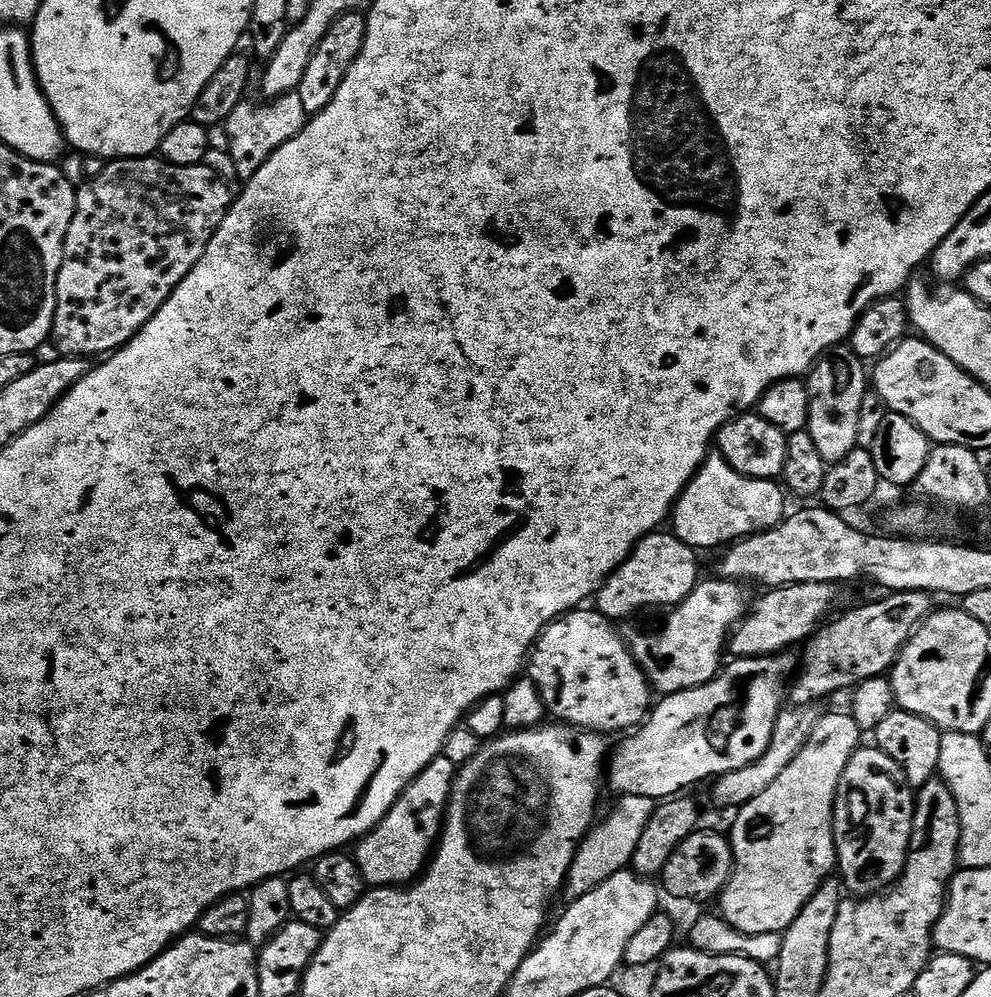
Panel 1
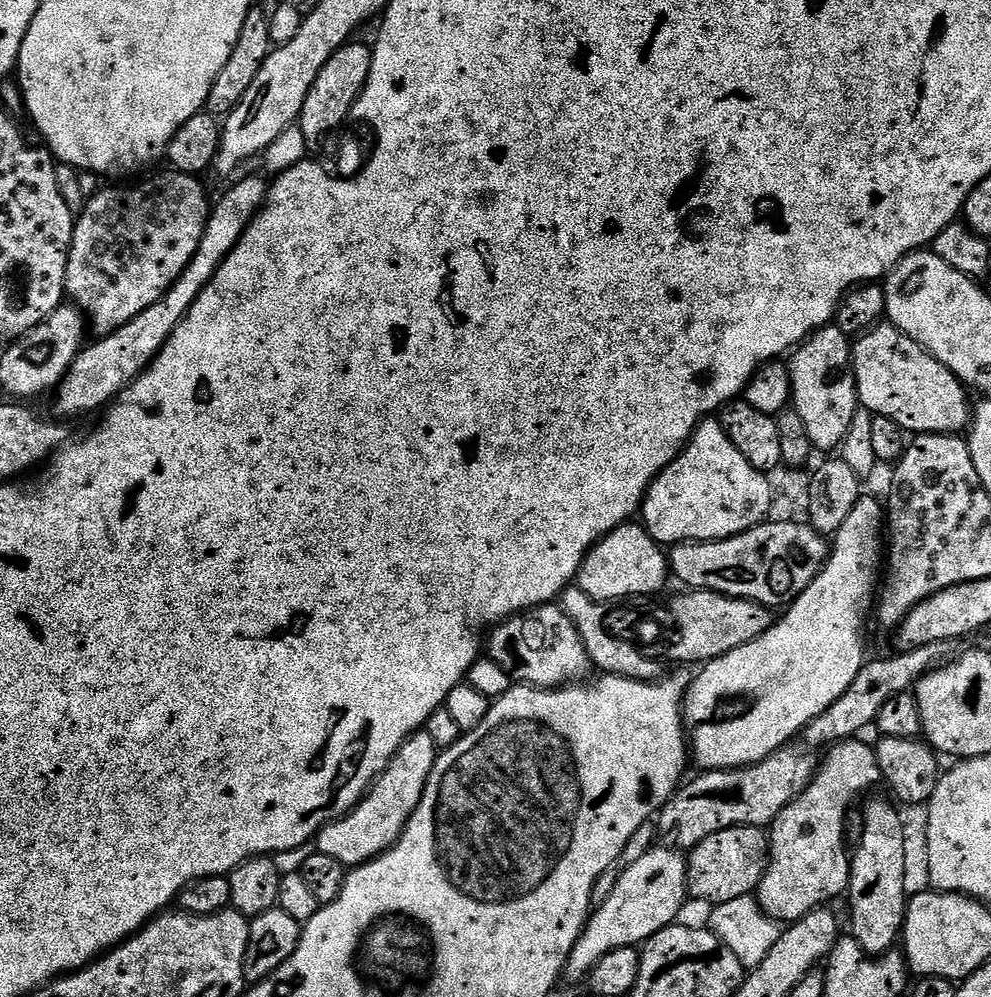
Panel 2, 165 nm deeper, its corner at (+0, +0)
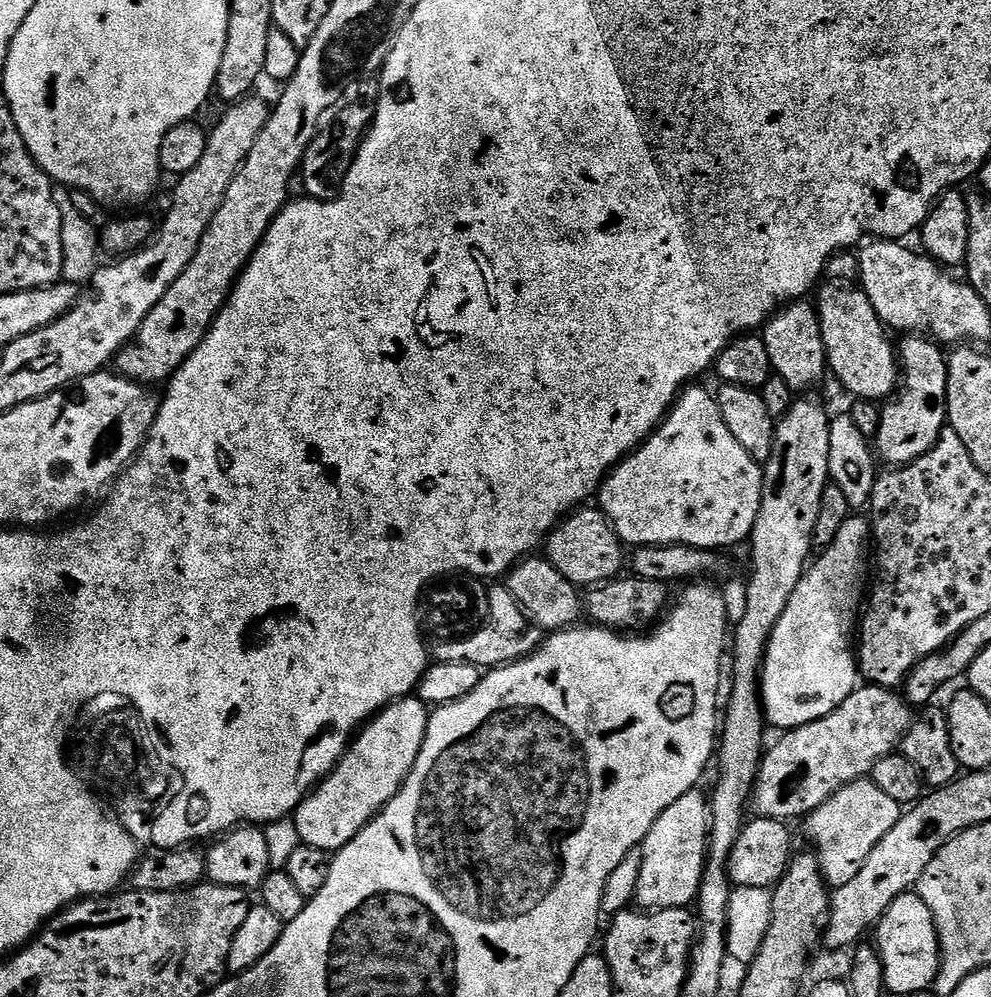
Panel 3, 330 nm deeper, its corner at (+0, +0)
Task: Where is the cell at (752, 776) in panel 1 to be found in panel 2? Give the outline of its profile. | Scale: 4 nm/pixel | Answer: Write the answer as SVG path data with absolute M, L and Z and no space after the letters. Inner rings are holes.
M931 644L900 650L897 651L897 656L884 656L881 660L869 659L862 666L862 670L858 670L858 678L850 682L850 690L846 690L846 694L842 694L842 698L838 698L834 706L822 710L818 718L814 718L804 727L803 743L809 749L824 750L840 743L841 740L859 737L863 733L860 732L863 728L871 729L875 725L882 706L886 706L886 702L890 702L894 694L912 692L916 683L945 659L944 651L946 651L945 645Z

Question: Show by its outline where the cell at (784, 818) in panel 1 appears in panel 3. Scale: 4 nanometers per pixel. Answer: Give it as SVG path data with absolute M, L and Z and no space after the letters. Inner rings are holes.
M871 778L855 780L822 802L818 810L808 813L803 821L804 832L813 844L809 845L815 851L824 879L833 889L846 886L858 875L858 870L866 866L866 858L870 858L870 850L894 830L901 815L902 805L887 796Z

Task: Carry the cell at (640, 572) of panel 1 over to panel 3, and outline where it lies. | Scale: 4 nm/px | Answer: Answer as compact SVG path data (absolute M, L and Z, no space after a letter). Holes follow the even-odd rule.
M581 506L571 513L549 535L546 558L566 578L577 586L595 586L614 580L626 568L626 545L603 511L596 506Z

